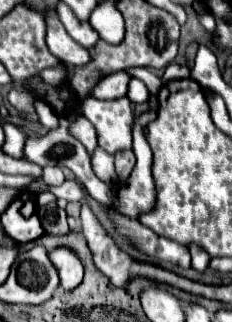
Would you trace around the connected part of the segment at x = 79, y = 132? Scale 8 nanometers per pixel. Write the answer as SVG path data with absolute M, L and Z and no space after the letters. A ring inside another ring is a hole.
M78 118L74 124L72 124L72 134L86 146L86 150L92 154L94 148L98 146L98 140L96 140L96 130L94 130L94 124L88 122L88 118Z

